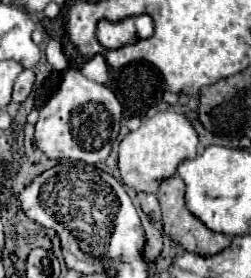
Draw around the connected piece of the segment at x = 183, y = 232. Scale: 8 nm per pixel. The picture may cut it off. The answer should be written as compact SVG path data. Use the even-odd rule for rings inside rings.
M180 176L166 178L160 184L158 200L160 200L160 206L162 206L162 216L164 216L164 234L168 238L172 238L172 242L180 244L186 252L192 252L192 254L198 254L198 256L214 256L214 254L218 254L218 252L222 252L224 248L230 246L228 236L208 230L196 216L190 214L190 210L184 204L184 182L182 182Z

